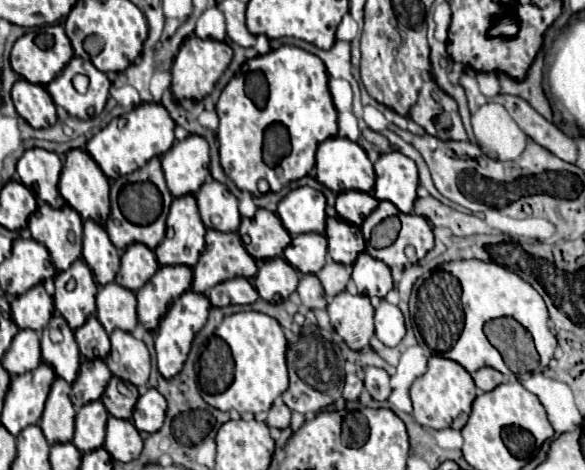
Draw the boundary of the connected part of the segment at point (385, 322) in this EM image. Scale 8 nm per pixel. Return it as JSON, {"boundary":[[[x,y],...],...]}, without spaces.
{"boundary":[[[385,299],[375,309],[375,335],[387,347],[397,347],[405,337],[405,323],[401,309]]]}

